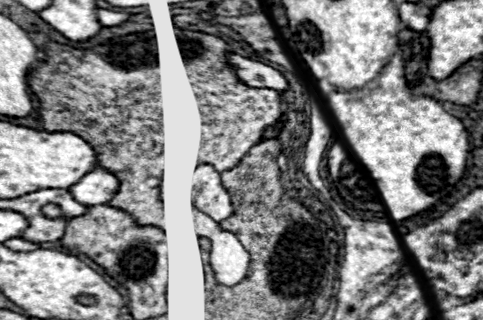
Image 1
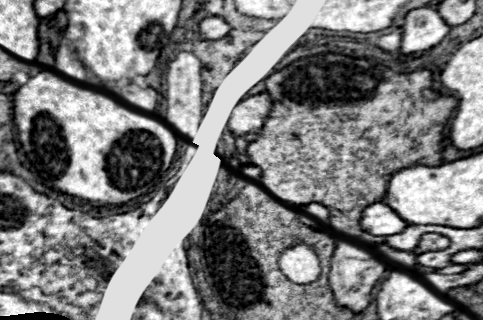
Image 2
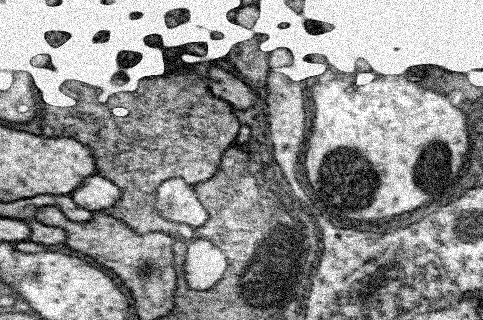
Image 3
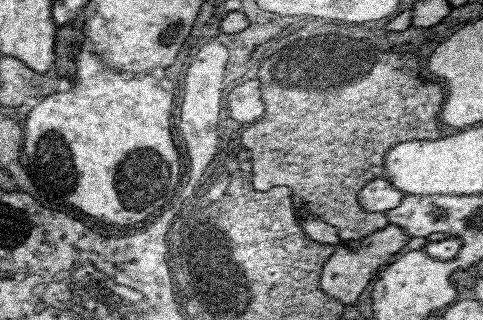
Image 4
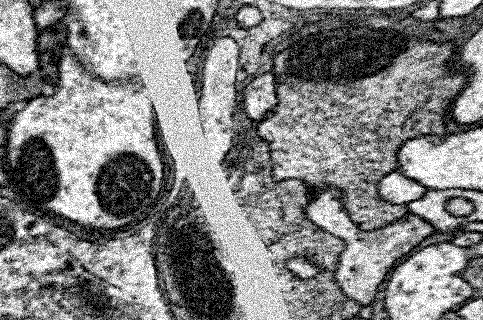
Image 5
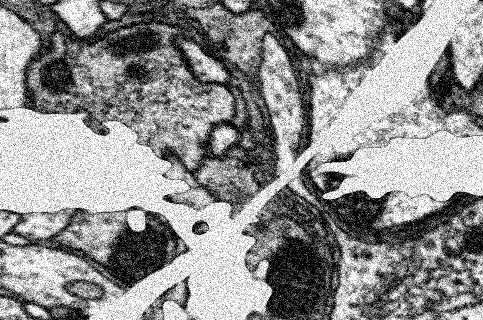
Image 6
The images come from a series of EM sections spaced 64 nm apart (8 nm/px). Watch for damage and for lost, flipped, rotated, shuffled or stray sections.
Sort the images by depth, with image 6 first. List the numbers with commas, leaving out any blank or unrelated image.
6, 1, 3, 2, 5, 4

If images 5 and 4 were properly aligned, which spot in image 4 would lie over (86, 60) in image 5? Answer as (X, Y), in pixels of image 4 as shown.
(104, 54)

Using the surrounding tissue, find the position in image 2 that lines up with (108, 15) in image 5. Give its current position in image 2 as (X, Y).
(109, 8)

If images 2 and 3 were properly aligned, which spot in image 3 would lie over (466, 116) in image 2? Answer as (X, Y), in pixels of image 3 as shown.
(23, 95)

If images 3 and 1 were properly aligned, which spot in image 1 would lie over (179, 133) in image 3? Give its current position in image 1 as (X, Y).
(214, 121)

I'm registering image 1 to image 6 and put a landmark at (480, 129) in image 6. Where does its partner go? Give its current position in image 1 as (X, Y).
(450, 114)

